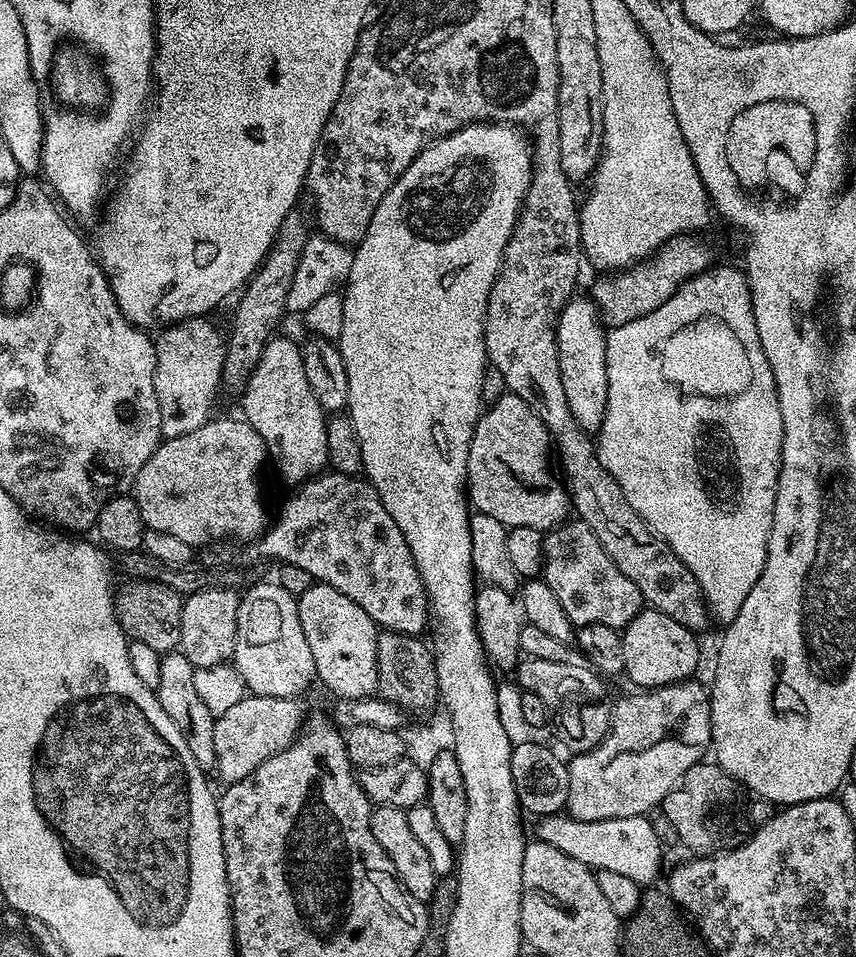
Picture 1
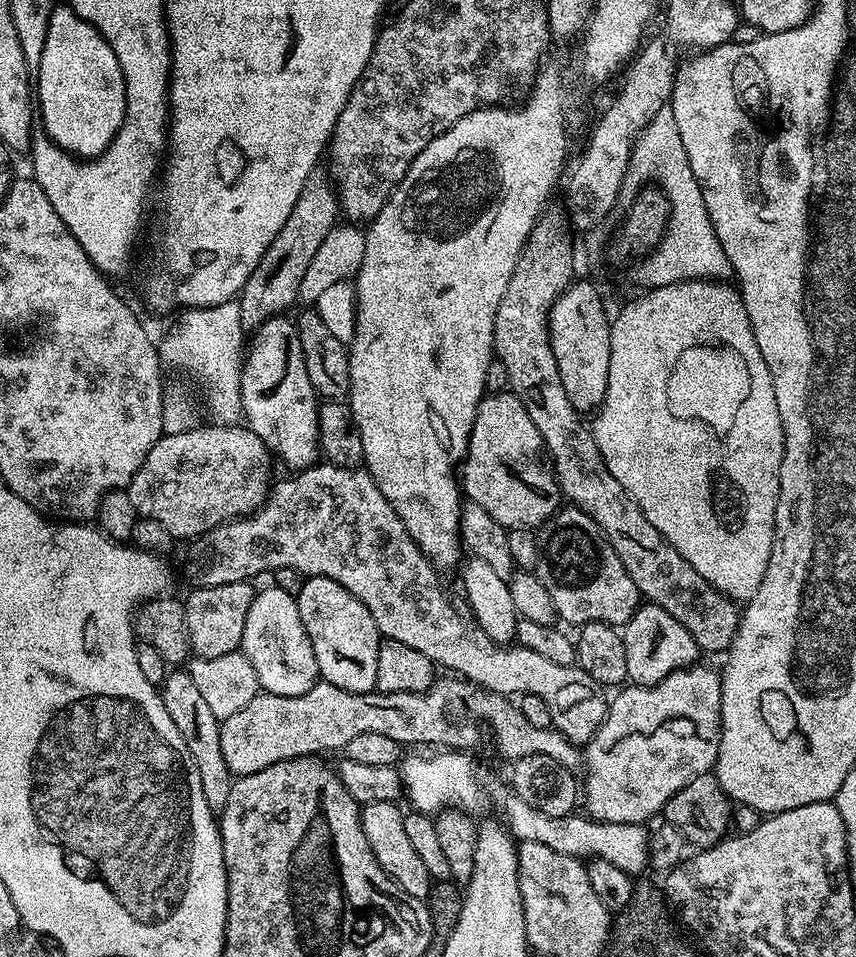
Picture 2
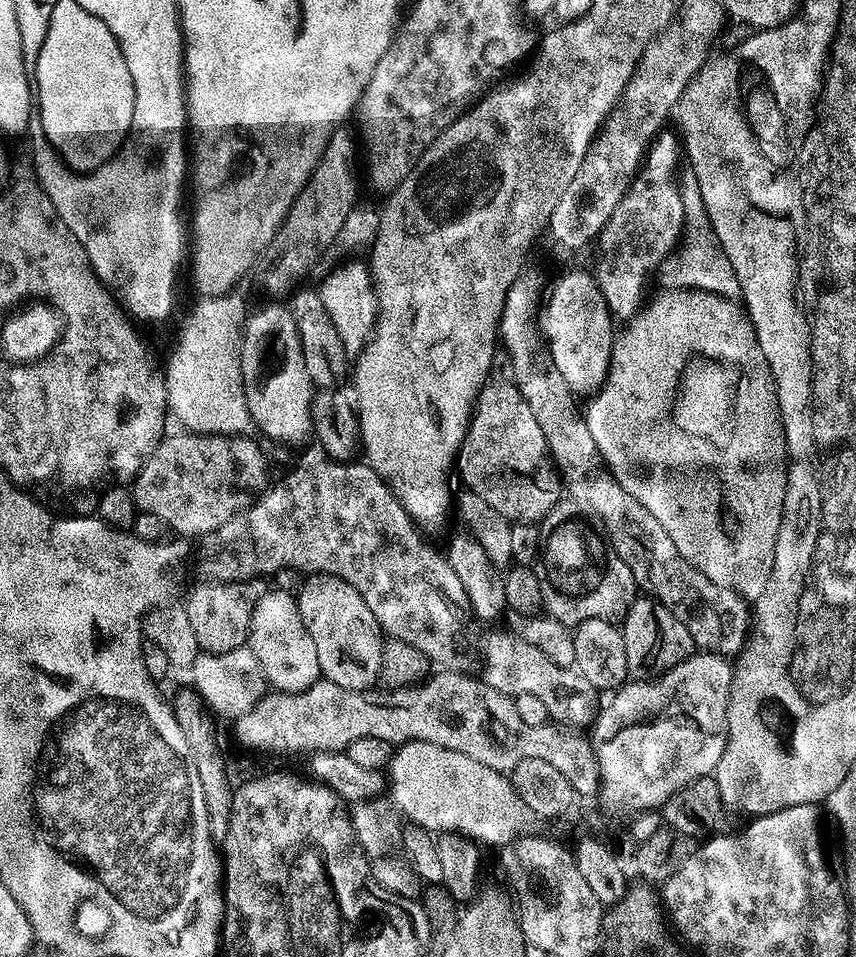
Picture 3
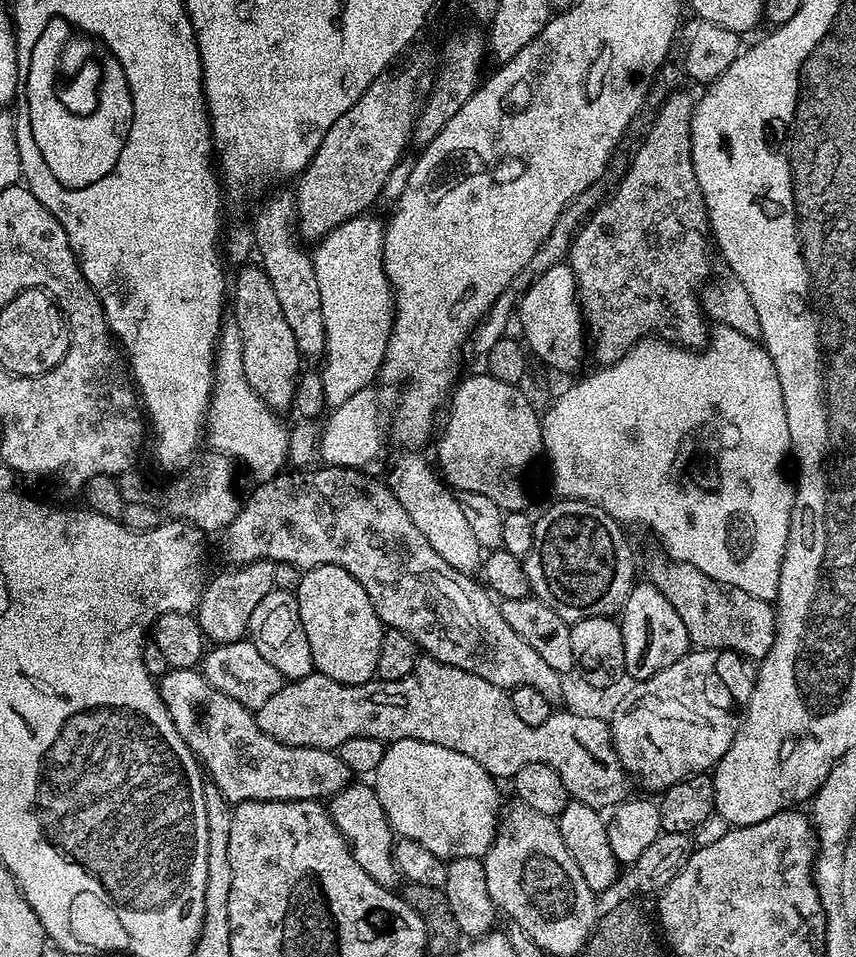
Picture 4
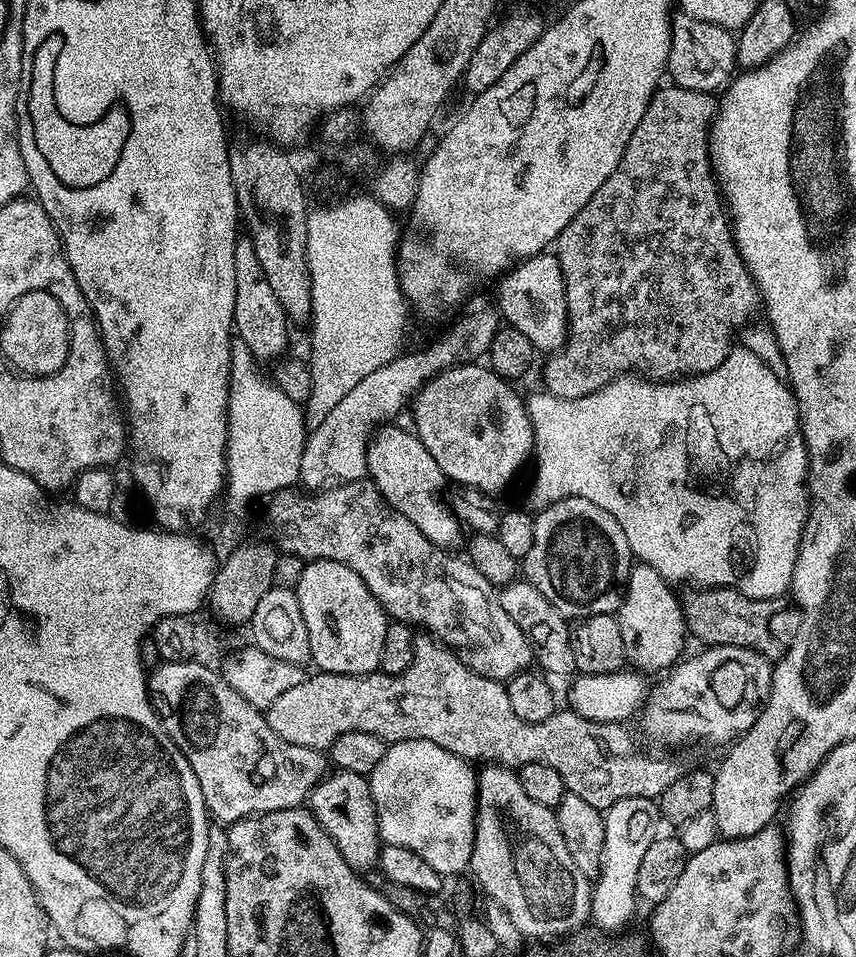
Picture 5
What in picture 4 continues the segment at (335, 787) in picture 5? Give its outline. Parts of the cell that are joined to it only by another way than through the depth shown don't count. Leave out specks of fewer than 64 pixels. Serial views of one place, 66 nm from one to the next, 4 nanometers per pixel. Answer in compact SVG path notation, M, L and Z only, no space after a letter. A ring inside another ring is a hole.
M368 782L366 784L349 783L347 788L343 788L327 801L326 807L338 830L344 835L344 840L351 848L358 866L362 866L362 870L366 870L366 874L370 874L370 878L374 878L374 882L378 882L382 887L395 889L398 873L392 857L394 831L373 785Z

